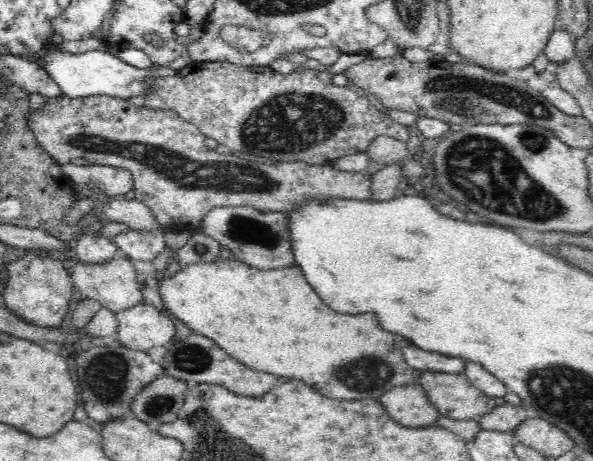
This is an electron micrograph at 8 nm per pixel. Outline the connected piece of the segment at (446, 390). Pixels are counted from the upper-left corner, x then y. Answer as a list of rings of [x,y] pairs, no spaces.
[[[424,371],[418,382],[430,395],[431,402],[445,416],[454,420],[477,419],[496,408],[498,400],[488,395],[462,373]]]

